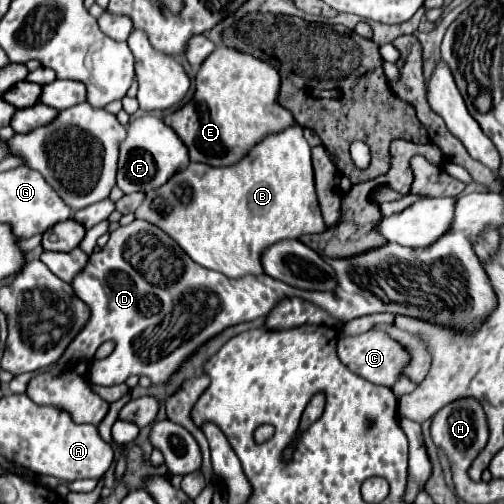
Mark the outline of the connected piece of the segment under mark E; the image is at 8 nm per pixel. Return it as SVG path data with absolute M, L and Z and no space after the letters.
M221 45L201 63L201 69L195 73L193 99L189 103L185 103L181 109L177 109L175 113L163 117L163 123L173 127L177 137L181 137L181 141L185 143L185 147L189 151L191 161L207 163L207 165L213 165L213 167L233 165L257 141L261 141L261 137L265 137L269 133L275 133L275 131L281 131L281 129L295 123L291 113L277 103L279 83L281 83L281 77L277 73L277 69L273 69L269 63L257 61L255 57L249 57L241 51L235 51L235 49L229 49L229 47Z

